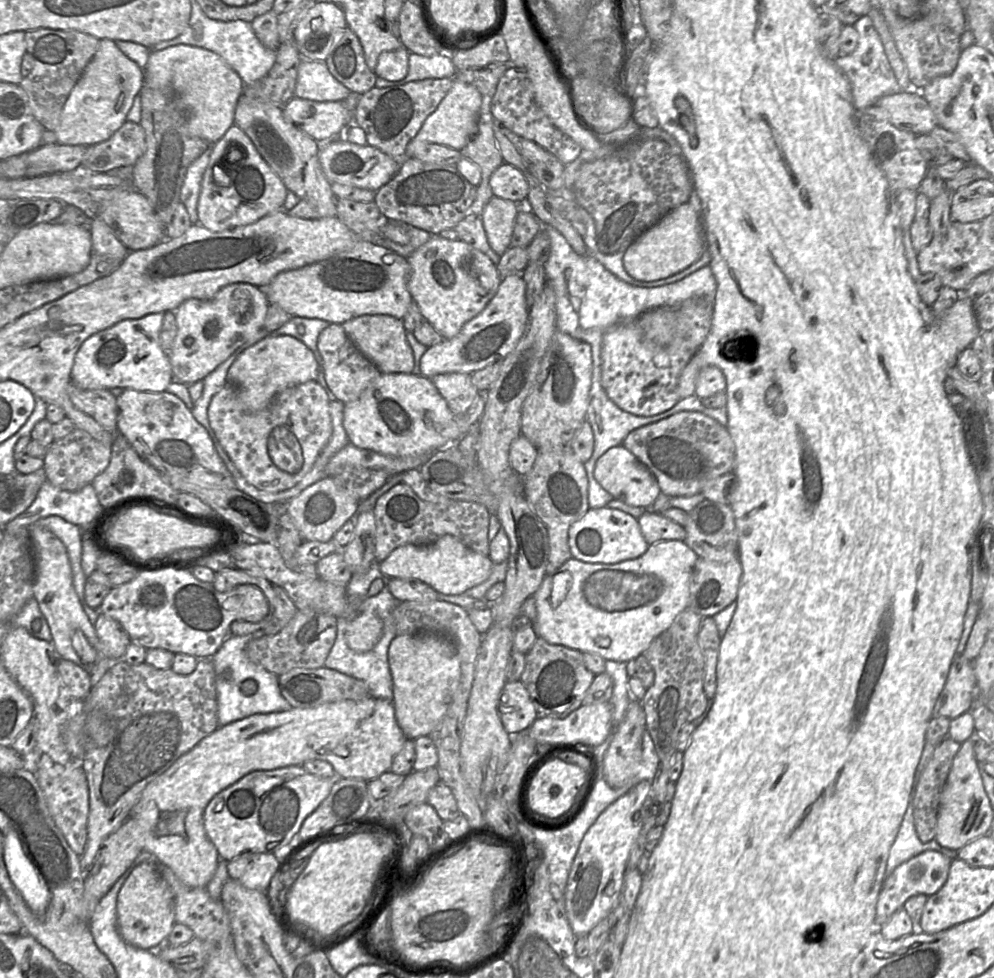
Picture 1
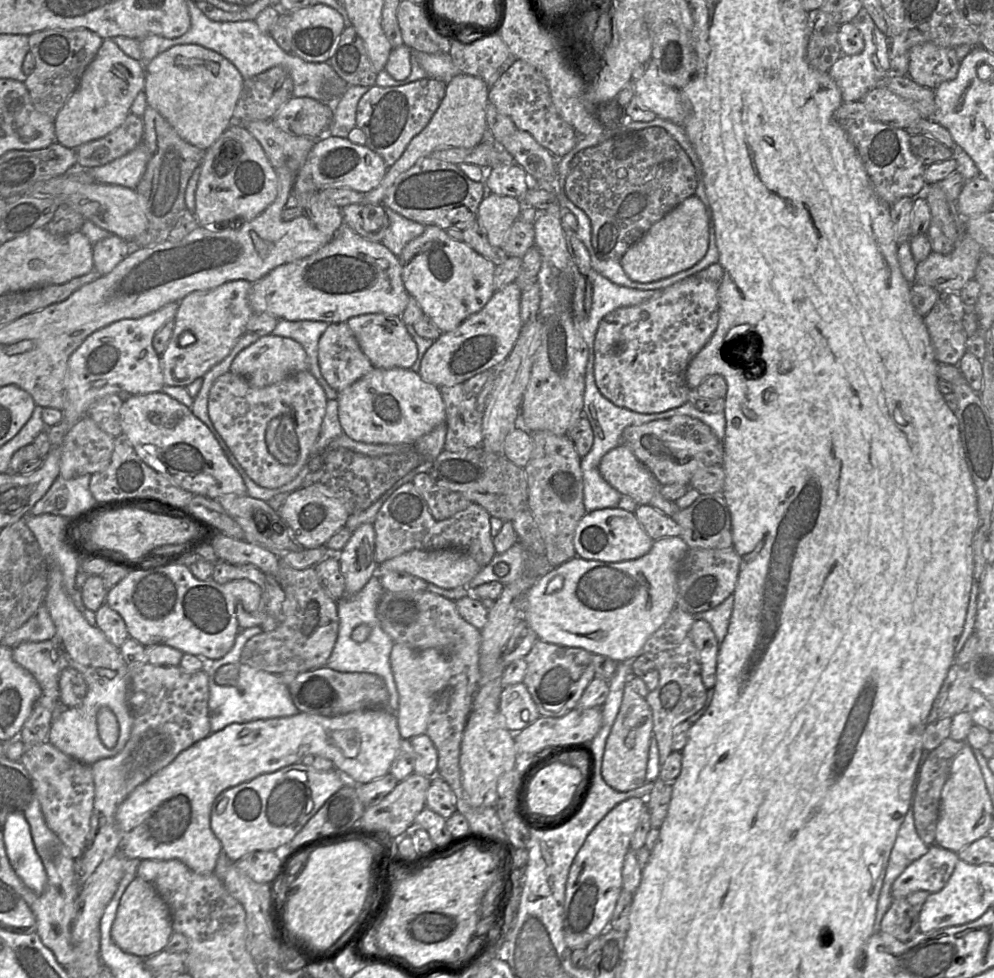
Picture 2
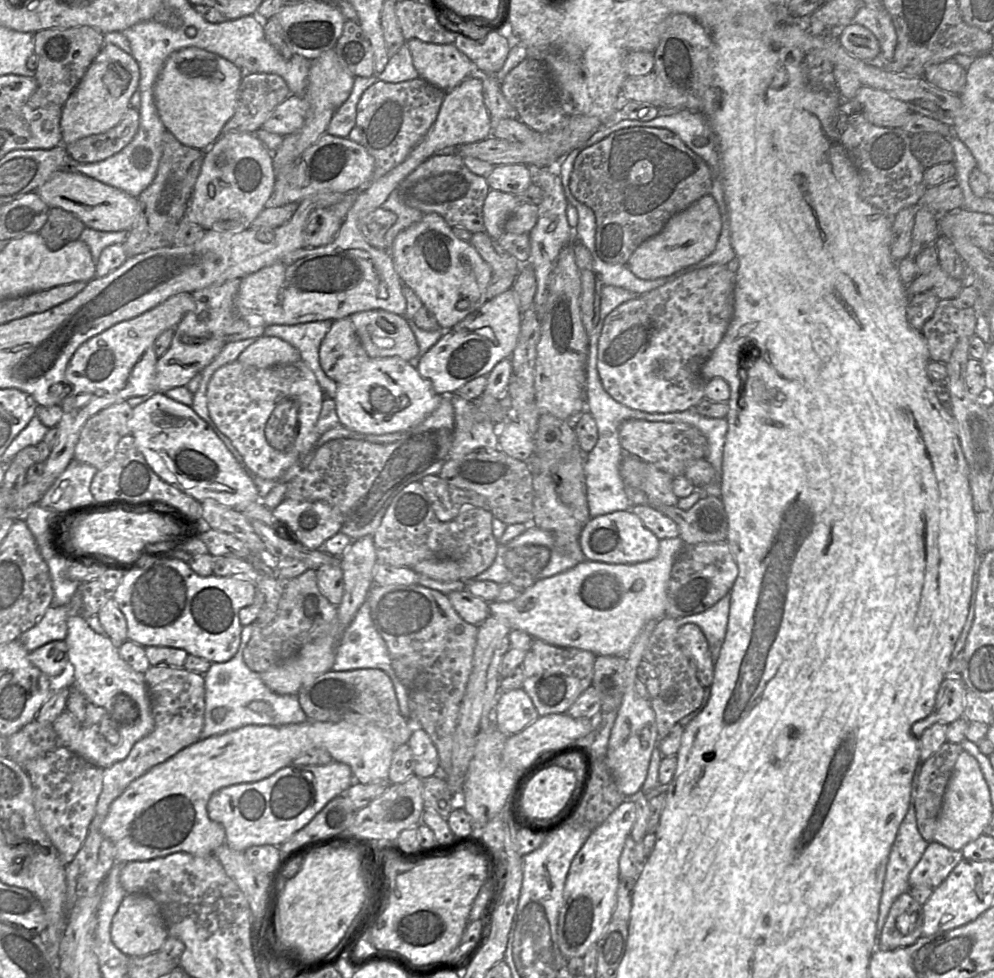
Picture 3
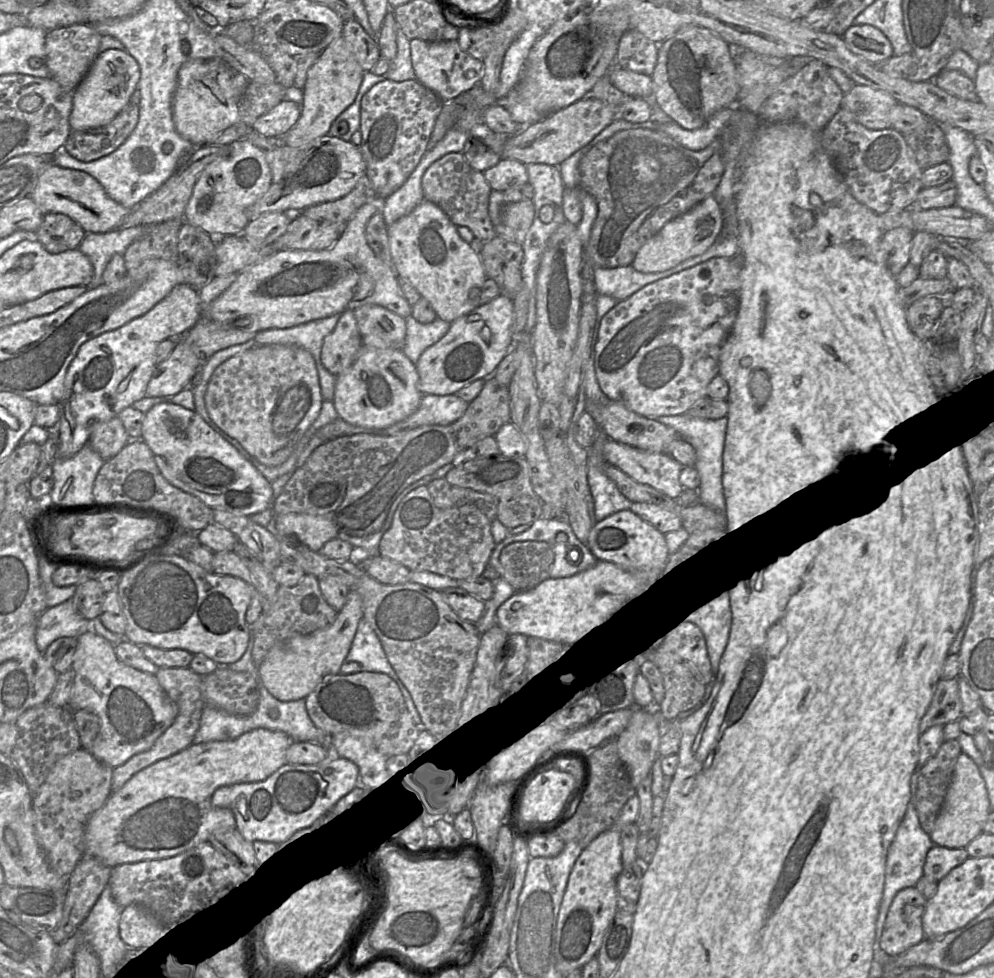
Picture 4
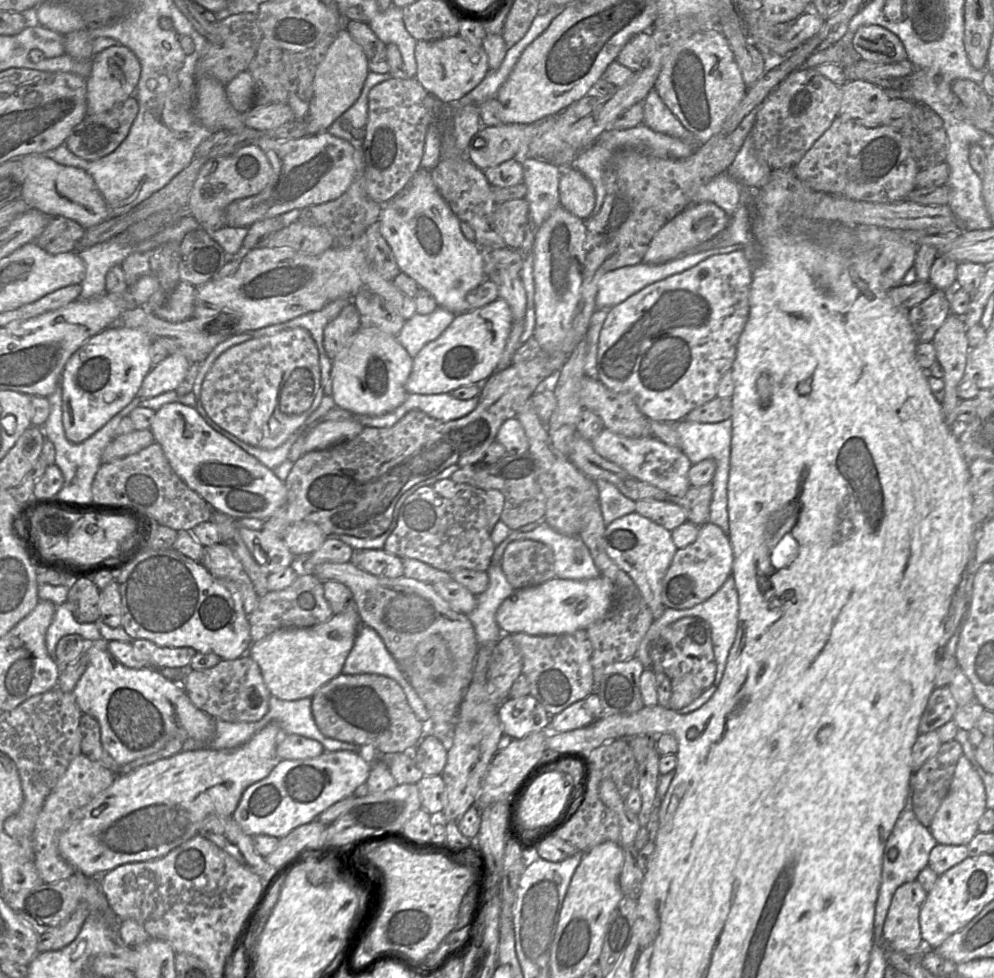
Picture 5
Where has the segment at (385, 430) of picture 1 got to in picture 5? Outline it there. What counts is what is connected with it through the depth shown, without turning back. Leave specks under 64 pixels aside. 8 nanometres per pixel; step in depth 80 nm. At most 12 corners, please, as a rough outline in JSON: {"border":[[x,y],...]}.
{"border":[[360,327],[332,361],[335,406],[381,416],[408,393],[411,356]]}

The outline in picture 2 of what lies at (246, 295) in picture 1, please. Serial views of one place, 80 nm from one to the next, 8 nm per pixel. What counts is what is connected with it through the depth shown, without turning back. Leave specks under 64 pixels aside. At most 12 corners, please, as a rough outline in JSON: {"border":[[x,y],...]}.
{"border":[[252,283],[182,299],[160,361],[190,385],[229,355],[254,315]]}

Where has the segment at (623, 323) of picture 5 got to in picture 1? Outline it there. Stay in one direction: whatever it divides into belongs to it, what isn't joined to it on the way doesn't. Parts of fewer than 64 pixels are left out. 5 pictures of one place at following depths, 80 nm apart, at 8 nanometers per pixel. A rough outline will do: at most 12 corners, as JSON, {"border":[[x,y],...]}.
{"border":[[712,301],[644,312],[602,338],[601,384],[653,416],[680,397]]}

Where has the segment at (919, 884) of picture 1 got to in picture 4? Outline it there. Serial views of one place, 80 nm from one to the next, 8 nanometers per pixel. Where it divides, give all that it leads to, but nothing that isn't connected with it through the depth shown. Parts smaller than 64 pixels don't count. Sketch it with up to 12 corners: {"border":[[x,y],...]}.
{"border":[[934,845],[923,876],[939,882],[968,858],[965,848]]}

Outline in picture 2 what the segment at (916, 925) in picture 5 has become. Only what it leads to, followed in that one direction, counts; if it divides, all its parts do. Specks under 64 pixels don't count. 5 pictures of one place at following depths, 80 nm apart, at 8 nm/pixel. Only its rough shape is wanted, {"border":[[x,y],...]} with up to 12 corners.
{"border":[[895,899],[880,930],[907,942],[919,930],[919,912]]}

